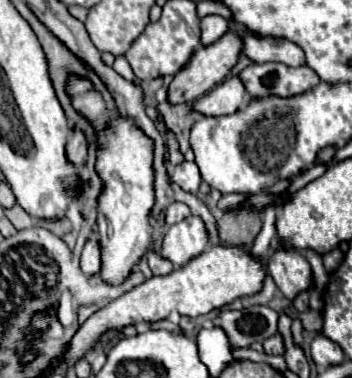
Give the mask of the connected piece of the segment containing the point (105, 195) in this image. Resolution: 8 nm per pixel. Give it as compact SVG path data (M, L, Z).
M69 75L65 91L73 109L85 117L97 133L95 171L103 179L103 189L97 197L97 235L101 245L101 279L111 285L123 283L139 259L149 251L153 227L149 223L155 205L155 173L153 173L153 139L149 139L135 119L123 115L117 107L109 109L103 93L93 87L91 79Z

